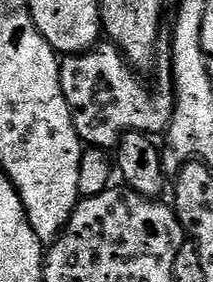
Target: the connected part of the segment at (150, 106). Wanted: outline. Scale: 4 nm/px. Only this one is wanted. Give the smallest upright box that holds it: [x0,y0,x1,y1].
[60,42,174,150]

